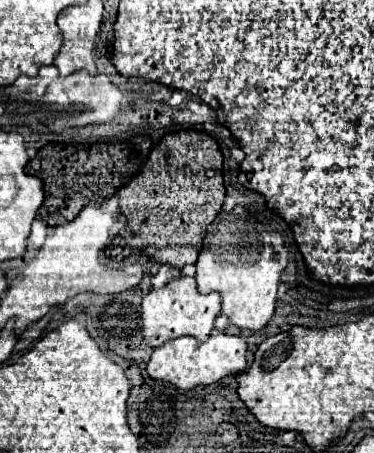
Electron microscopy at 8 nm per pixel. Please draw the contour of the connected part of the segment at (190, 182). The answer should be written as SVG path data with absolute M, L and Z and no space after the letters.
M180 131L166 135L150 153L146 167L120 191L118 205L126 217L126 227L114 245L124 247L124 255L140 251L156 263L182 269L196 263L208 225L216 219L224 203L222 153L218 143L204 131Z

